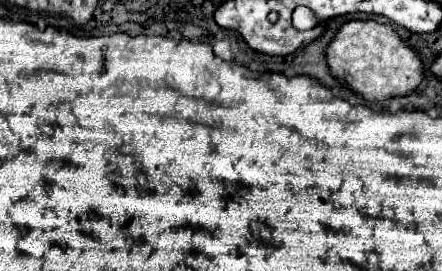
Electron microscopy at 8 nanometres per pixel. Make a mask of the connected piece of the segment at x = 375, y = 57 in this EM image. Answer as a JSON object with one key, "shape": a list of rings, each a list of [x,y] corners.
{"shape":[[[352,20],[344,24],[326,50],[326,62],[332,76],[344,80],[366,100],[408,96],[424,80],[424,64],[420,54],[412,50],[392,26],[380,24],[376,20]]]}

